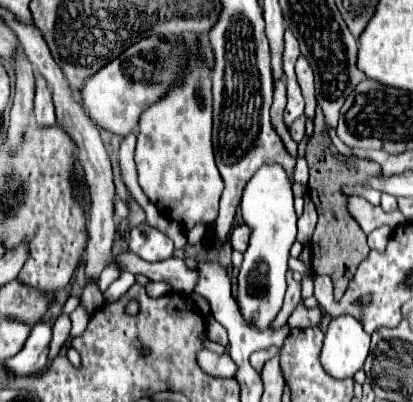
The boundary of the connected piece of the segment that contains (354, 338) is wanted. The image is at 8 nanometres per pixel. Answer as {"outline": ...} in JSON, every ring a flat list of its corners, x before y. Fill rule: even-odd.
{"outline":[[343,314,329,322,321,350,321,366,333,378,353,378,369,354,369,334,363,326]]}

